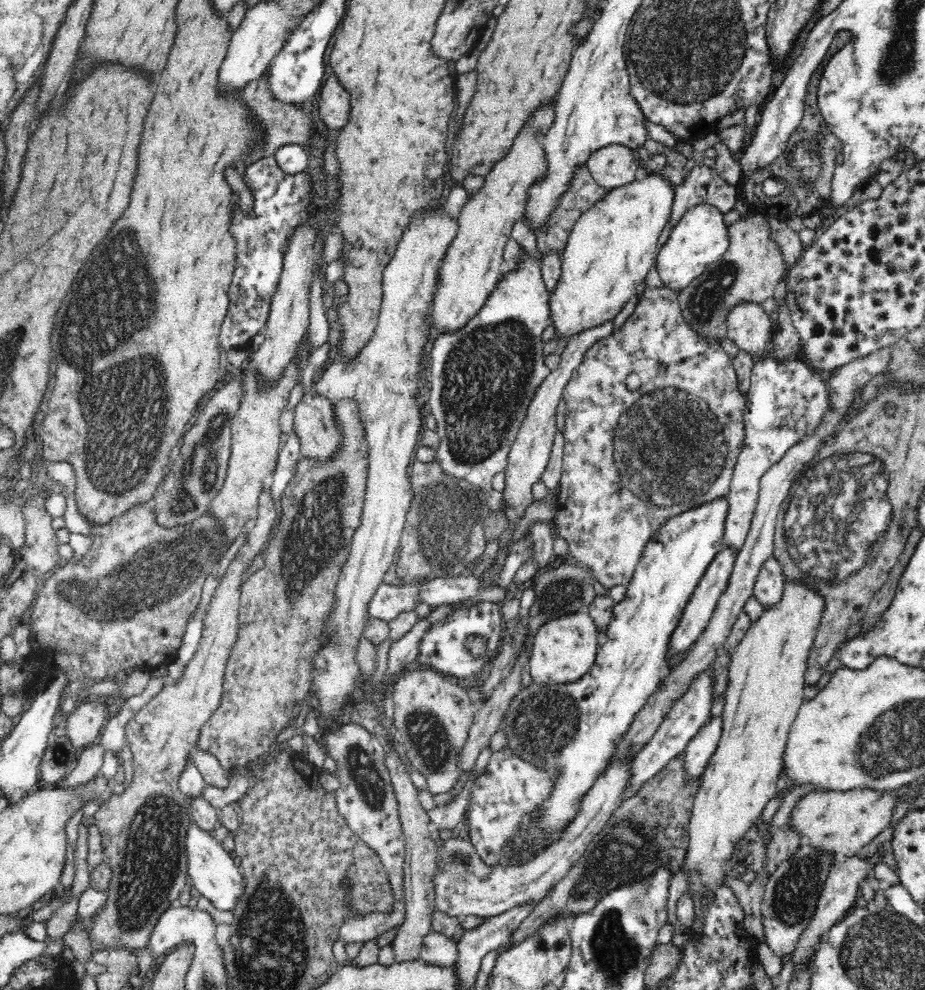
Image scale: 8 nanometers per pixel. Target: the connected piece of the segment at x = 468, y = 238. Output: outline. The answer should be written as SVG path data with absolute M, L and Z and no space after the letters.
M553 108L542 109L533 120L539 126L538 134L532 127L517 138L504 161L497 162L492 172L485 178L483 189L470 197L456 218L458 230L448 242L436 272L436 284L429 302L429 313L432 316L431 330L436 336L449 335L466 326L466 323L478 314L478 311L490 292L494 290L500 274L505 267L502 257L504 245L510 237L513 224L522 219L526 186L534 182L546 170L546 160L540 138L548 130L554 118Z

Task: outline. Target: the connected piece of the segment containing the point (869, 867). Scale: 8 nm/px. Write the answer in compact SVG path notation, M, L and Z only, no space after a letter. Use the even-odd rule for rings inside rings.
M892 840L885 842L882 846L878 846L878 852L874 852L874 854L870 854L870 856L866 856L866 858L860 856L860 854L858 854L858 856L843 856L836 864L834 864L834 866L832 866L832 872L830 872L830 876L826 879L816 913L810 921L810 924L806 927L806 930L801 934L797 949L793 954L795 966L797 965L797 961L800 960L800 956L806 956L808 952L812 952L812 950L816 949L818 941L820 940L820 935L840 921L844 914L852 908L855 904L860 885L866 881L868 877L874 875L874 868L876 868L878 864L883 863L880 852L888 850L888 852L894 853L892 844L894 844L892 843Z

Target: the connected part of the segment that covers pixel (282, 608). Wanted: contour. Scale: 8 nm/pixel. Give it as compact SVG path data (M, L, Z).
M347 397L337 399L332 404L333 422L337 428L338 448L324 456L324 458L315 458L315 456L306 456L305 454L298 454L294 464L290 466L290 478L286 482L285 492L282 494L280 502L280 512L277 516L277 522L274 528L270 530L270 536L266 538L264 546L260 548L260 557L262 557L262 566L252 572L248 577L244 577L240 582L240 596L238 596L238 630L234 643L228 646L228 654L226 656L226 663L224 674L222 676L222 692L220 702L216 706L216 710L206 718L206 722L200 726L198 730L198 738L194 742L195 750L200 752L204 751L210 753L218 759L218 763L222 765L225 771L232 773L238 770L244 770L245 765L252 760L259 757L265 757L269 749L269 745L274 741L275 737L284 730L284 724L292 718L294 712L294 705L296 702L301 702L306 697L306 692L310 688L310 673L308 673L308 658L314 650L315 639L319 634L320 622L326 616L326 610L330 608L332 596L334 596L334 588L338 580L338 574L342 568L342 564L348 558L349 548L352 542L353 534L360 524L361 510L363 506L363 499L365 496L365 478L367 468L369 465L369 444L366 440L366 430L362 423L361 414L359 411L359 404L356 397Z

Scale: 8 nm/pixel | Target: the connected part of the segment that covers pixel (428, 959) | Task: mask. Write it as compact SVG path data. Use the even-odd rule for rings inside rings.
M432 931L423 938L421 960L430 966L455 970L459 953L457 943L446 935Z

